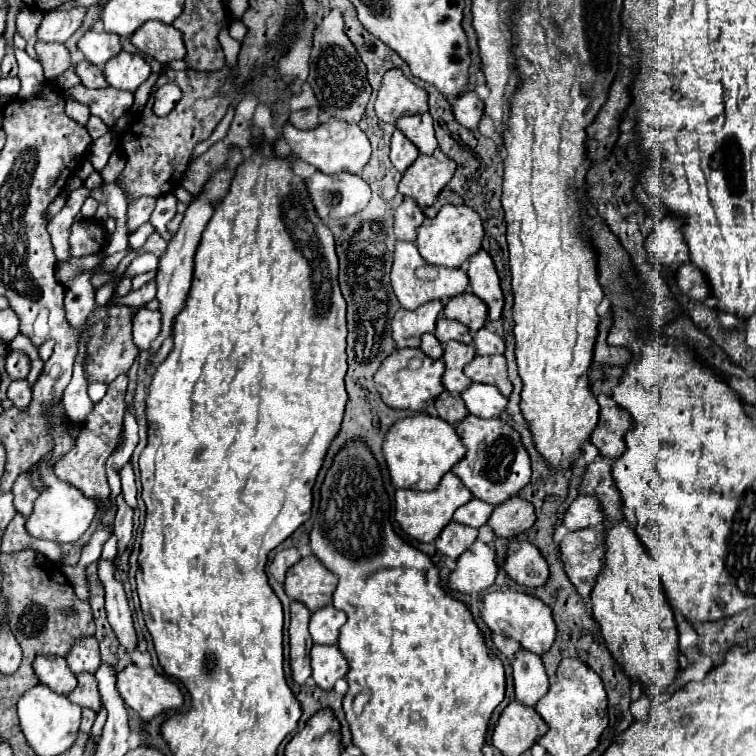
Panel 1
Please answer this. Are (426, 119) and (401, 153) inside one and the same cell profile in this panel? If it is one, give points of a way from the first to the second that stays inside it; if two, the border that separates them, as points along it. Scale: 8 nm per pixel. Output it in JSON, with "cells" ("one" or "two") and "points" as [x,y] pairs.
{"cells":"two","points":[[395,129],[401,130],[404,133],[404,136],[406,136],[408,140],[411,140],[416,145],[416,148],[418,148],[420,154]]}

